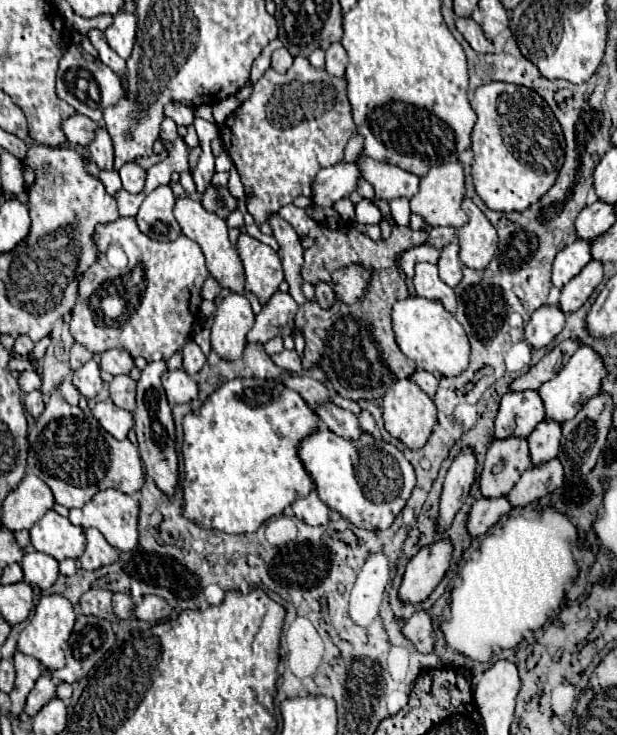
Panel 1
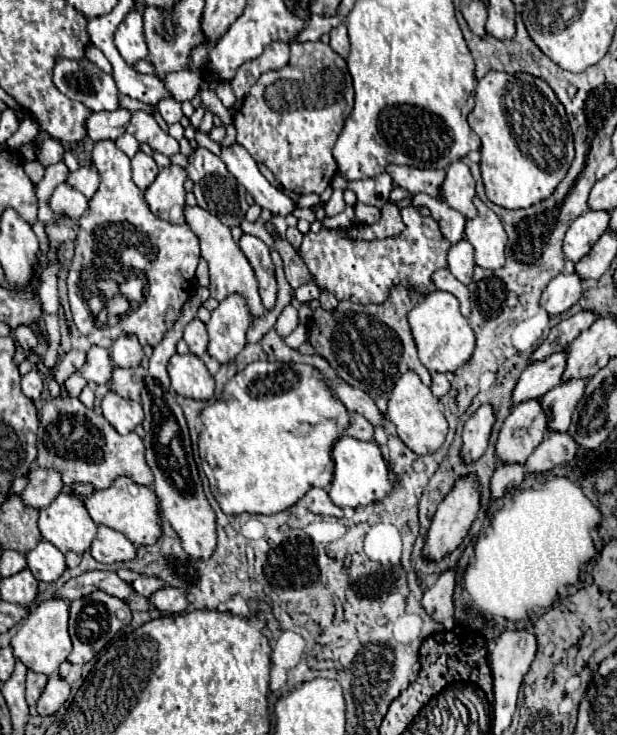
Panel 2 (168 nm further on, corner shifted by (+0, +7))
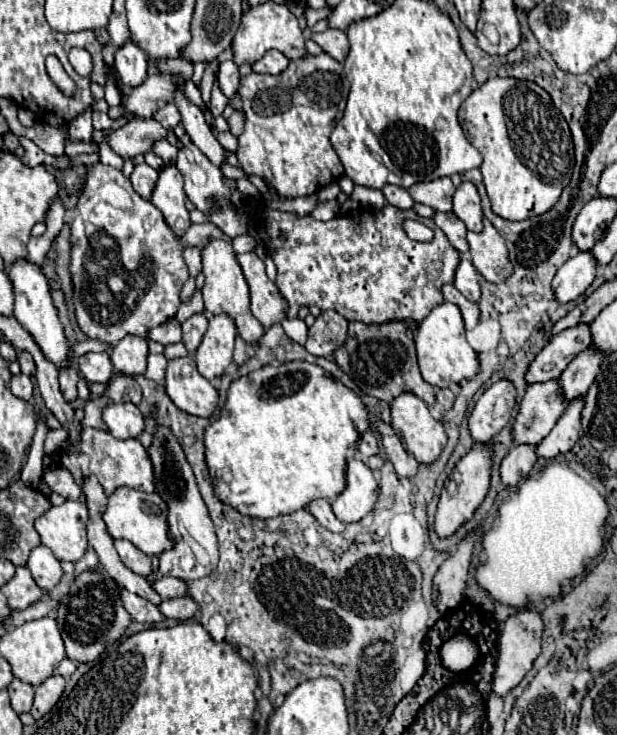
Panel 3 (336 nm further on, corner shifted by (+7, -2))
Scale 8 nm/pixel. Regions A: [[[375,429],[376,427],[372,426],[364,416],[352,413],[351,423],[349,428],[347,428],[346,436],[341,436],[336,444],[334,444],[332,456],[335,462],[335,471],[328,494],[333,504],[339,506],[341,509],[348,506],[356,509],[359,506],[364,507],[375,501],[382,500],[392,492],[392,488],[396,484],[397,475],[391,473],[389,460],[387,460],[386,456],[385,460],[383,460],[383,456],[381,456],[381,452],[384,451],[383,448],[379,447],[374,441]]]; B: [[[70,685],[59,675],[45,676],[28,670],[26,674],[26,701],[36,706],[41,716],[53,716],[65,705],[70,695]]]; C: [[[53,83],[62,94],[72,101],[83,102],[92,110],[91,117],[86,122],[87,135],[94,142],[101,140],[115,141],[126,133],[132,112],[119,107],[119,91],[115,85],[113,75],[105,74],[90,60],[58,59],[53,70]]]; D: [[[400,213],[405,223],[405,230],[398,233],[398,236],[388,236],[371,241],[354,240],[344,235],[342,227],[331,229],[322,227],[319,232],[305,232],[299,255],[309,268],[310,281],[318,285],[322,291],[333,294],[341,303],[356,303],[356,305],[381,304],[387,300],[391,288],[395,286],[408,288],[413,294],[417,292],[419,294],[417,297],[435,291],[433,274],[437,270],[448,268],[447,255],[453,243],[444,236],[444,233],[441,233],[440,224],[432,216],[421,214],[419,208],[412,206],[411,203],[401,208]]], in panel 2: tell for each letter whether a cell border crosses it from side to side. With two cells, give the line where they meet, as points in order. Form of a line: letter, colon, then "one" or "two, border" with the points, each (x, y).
A: two, border (346, 435), (348, 434), (356, 439), (373, 441)
B: two, border (48, 677), (44, 688), (38, 696), (36, 705)
C: two, border (120, 107), (112, 111), (92, 112)
D: one

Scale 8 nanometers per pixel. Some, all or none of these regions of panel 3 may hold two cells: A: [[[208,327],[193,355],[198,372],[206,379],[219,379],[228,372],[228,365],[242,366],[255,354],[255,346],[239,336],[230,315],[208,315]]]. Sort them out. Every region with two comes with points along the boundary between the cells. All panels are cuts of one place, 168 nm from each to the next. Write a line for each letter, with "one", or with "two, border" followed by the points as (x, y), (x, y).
A: two, border (238, 336), (234, 339), (233, 364)

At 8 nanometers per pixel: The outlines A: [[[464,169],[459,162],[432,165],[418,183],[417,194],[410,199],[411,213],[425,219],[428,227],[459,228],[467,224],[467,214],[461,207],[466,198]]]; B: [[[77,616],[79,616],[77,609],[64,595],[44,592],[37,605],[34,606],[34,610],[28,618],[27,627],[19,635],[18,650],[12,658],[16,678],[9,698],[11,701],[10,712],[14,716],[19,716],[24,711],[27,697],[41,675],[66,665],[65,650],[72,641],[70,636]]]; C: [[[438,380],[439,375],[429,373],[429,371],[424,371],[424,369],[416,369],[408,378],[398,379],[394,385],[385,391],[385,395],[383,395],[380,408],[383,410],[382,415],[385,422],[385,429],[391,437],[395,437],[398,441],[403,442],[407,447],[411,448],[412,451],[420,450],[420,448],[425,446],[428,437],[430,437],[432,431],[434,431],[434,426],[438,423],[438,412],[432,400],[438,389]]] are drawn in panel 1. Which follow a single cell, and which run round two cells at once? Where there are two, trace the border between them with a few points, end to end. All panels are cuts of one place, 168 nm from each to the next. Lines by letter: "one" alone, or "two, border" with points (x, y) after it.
A: one
B: two, border (18, 650), (33, 656), (46, 671)
C: two, border (408, 378), (420, 388), (431, 398)

